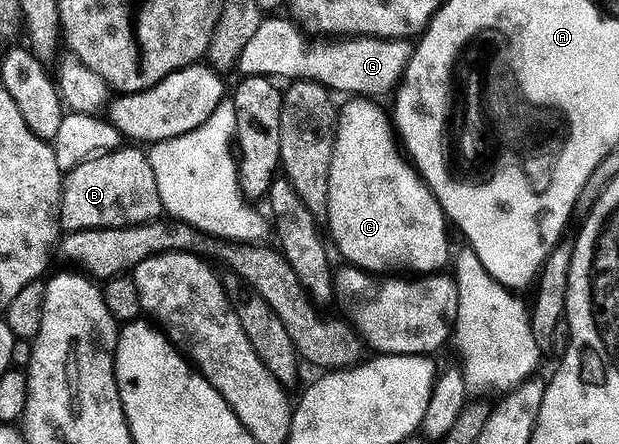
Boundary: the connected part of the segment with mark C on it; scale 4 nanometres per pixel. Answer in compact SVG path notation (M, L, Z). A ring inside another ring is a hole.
M355 98L346 107L340 109L337 123L337 136L334 138L333 144L333 159L331 160L331 188L329 189L329 216L327 225L329 225L329 234L333 237L333 242L337 245L337 250L346 259L346 263L356 266L358 270L365 270L369 274L378 276L397 276L404 272L409 276L428 276L430 274L439 274L446 269L445 265L450 265L451 252L449 256L449 230L451 234L451 223L445 217L443 208L439 204L439 200L431 192L431 188L422 179L421 175L417 173L416 166L403 153L402 147L399 145L398 139L392 121L385 113L378 107L379 104L366 98Z

